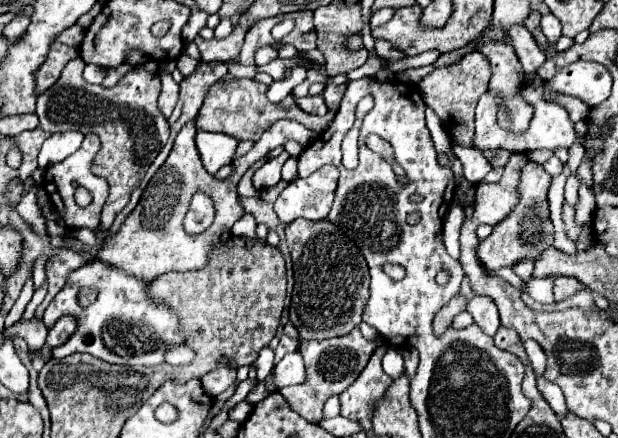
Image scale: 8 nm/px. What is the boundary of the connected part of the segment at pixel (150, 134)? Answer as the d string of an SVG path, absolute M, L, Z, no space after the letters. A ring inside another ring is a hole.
M80 58L70 60L62 70L60 80L46 92L38 94L36 114L44 132L56 134L66 130L90 130L100 136L102 146L96 158L92 160L90 170L110 184L110 196L102 210L102 228L108 228L116 212L126 206L132 190L140 184L148 166L166 144L170 126L158 108L158 74L152 74L142 66L136 66L132 72L124 74L124 78L116 86L104 88L88 84L82 78L82 70L84 62Z

